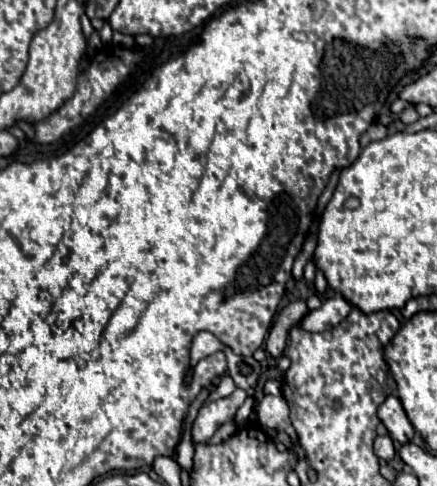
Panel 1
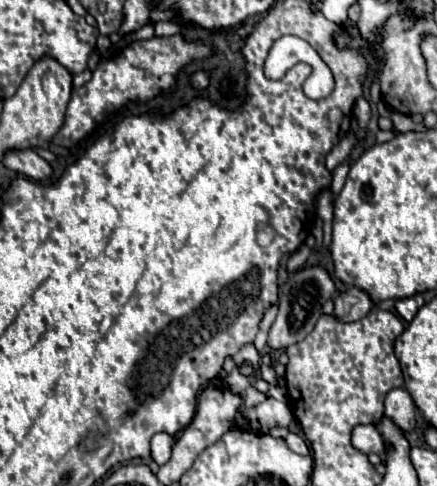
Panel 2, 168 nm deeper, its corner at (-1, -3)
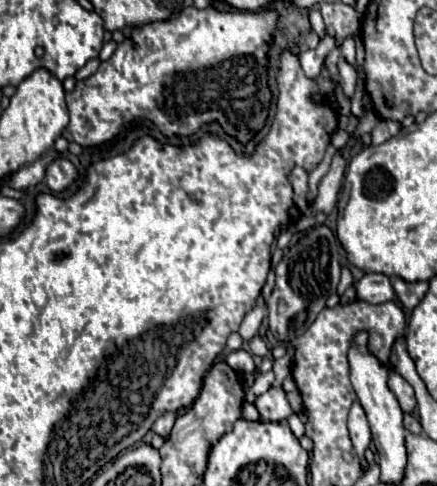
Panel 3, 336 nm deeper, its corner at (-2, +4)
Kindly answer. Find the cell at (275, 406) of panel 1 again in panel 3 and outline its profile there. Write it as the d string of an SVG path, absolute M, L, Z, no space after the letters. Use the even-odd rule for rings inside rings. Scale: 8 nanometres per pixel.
M271 387L267 393L259 395L255 399L255 407L263 421L285 421L293 413L285 399L285 391L275 389L275 387Z

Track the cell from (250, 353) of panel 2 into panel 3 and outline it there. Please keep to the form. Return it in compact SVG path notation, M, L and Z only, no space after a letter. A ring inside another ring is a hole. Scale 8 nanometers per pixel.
M259 297L257 299L257 307L245 315L245 319L241 323L241 329L239 329L239 335L243 337L245 343L249 343L257 335L265 313L267 313L267 309L265 309L265 303L263 303L263 297Z

